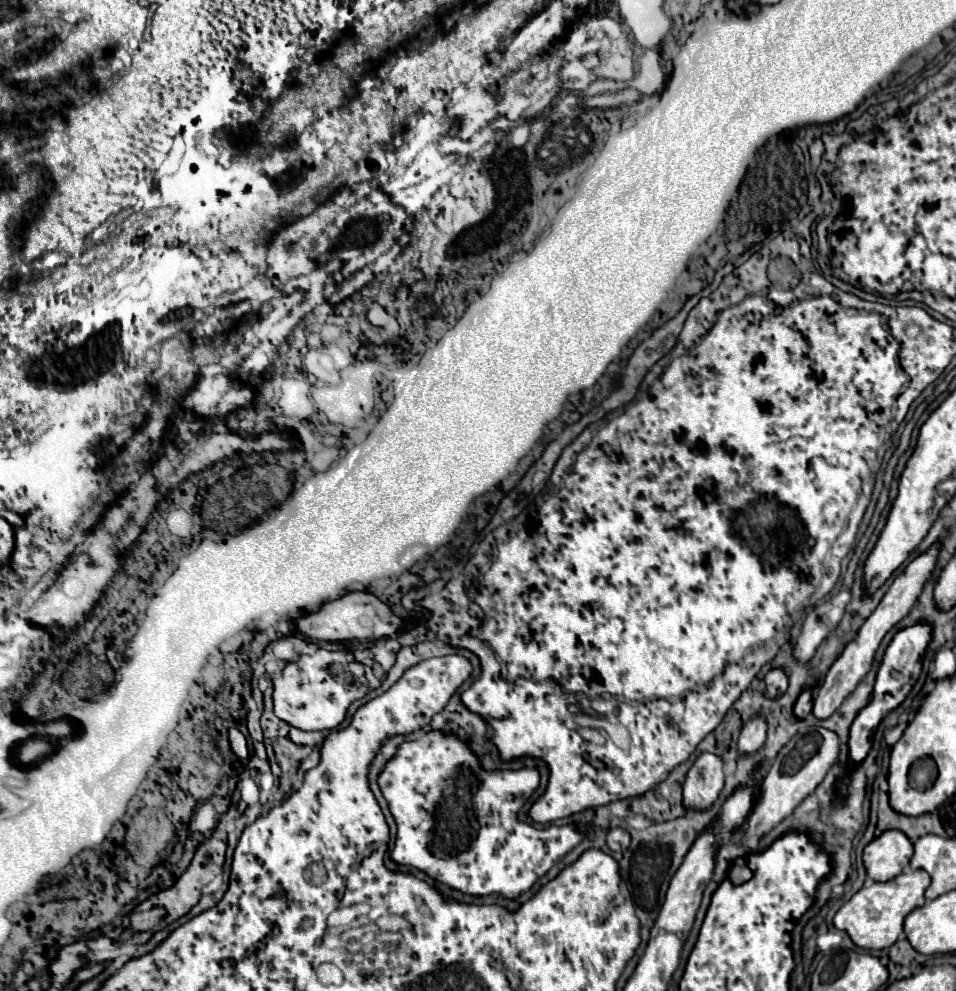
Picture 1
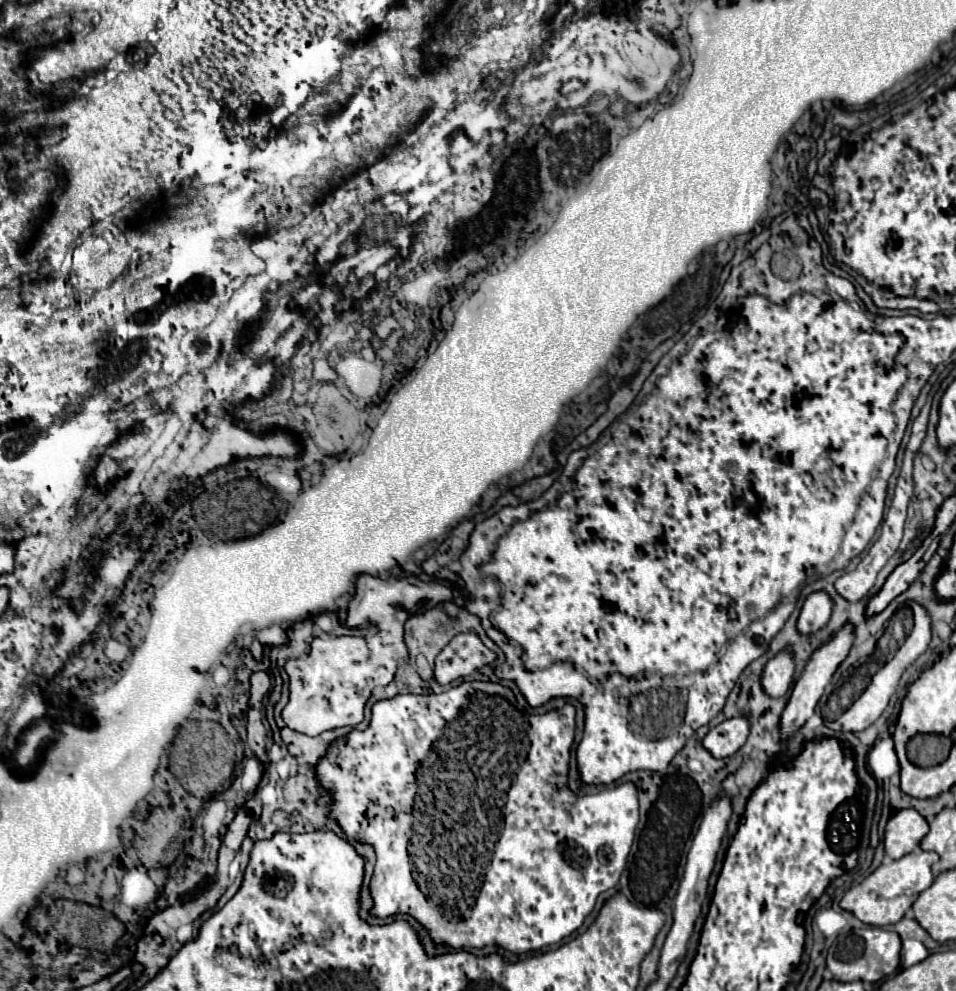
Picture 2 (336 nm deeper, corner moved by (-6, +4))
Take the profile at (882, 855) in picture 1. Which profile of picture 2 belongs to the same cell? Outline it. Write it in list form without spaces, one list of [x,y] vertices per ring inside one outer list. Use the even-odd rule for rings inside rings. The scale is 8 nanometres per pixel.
[[[905,808],[905,810],[897,810],[885,828],[885,852],[891,858],[901,858],[909,852],[913,852],[923,836],[929,832],[929,824],[927,820],[915,810],[915,808]]]

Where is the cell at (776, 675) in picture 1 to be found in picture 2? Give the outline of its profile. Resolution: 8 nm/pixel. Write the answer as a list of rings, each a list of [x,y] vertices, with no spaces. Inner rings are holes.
[[[825,590],[809,594],[805,604],[803,604],[799,622],[797,622],[799,630],[803,634],[817,632],[819,628],[823,628],[829,622],[831,610],[833,610],[833,600],[831,600],[831,596]]]

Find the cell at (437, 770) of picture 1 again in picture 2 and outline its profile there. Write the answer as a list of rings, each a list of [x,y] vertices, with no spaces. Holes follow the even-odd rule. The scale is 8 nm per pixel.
[[[475,680],[475,682],[461,682],[459,686],[453,686],[441,694],[429,694],[429,696],[397,694],[393,698],[379,700],[371,708],[371,722],[365,730],[361,732],[351,730],[347,734],[347,740],[337,738],[329,748],[329,752],[321,758],[321,764],[317,764],[317,782],[321,788],[325,788],[331,794],[331,800],[327,800],[327,818],[335,820],[349,838],[357,842],[367,842],[375,850],[377,862],[369,884],[369,894],[373,900],[371,914],[377,918],[411,914],[427,930],[429,938],[435,944],[443,944],[453,950],[461,950],[461,948],[481,950],[485,946],[497,946],[513,954],[525,954],[549,944],[557,944],[563,938],[571,936],[575,930],[579,930],[585,918],[593,912],[599,894],[613,888],[621,878],[625,860],[629,856],[629,848],[635,838],[635,826],[639,822],[639,802],[637,802],[637,786],[633,782],[625,782],[615,788],[607,788],[603,792],[585,794],[585,796],[569,790],[567,778],[569,778],[571,744],[575,738],[575,714],[577,710],[571,704],[549,710],[545,714],[529,714],[527,710],[519,708],[519,702],[511,688],[499,682]],[[447,790],[461,790],[459,802],[463,802],[457,810],[459,820],[451,824],[451,828],[447,824]],[[467,798],[469,800],[475,798],[477,810],[475,810],[475,818],[465,822],[461,820],[461,814],[465,812]]]

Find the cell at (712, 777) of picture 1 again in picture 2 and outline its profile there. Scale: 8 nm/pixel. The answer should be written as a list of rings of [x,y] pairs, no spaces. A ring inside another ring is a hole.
[[[735,716],[727,718],[715,728],[707,732],[703,738],[703,746],[715,756],[715,758],[727,758],[735,754],[749,736],[749,718],[747,716]]]

